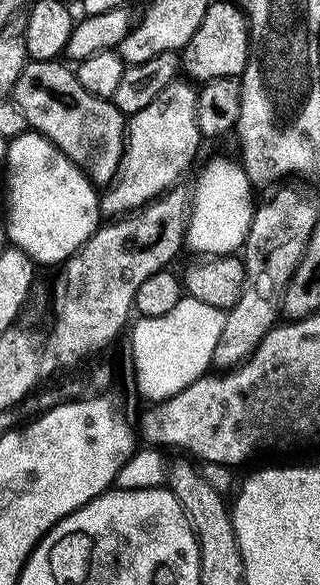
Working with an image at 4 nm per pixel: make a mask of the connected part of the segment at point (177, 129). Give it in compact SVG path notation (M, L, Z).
M175 81L160 89L160 97L140 113L129 116L126 129L126 149L118 177L105 188L100 199L100 211L106 217L121 217L131 211L141 211L167 191L179 186L178 178L189 169L204 146L197 125L198 92L190 81Z

